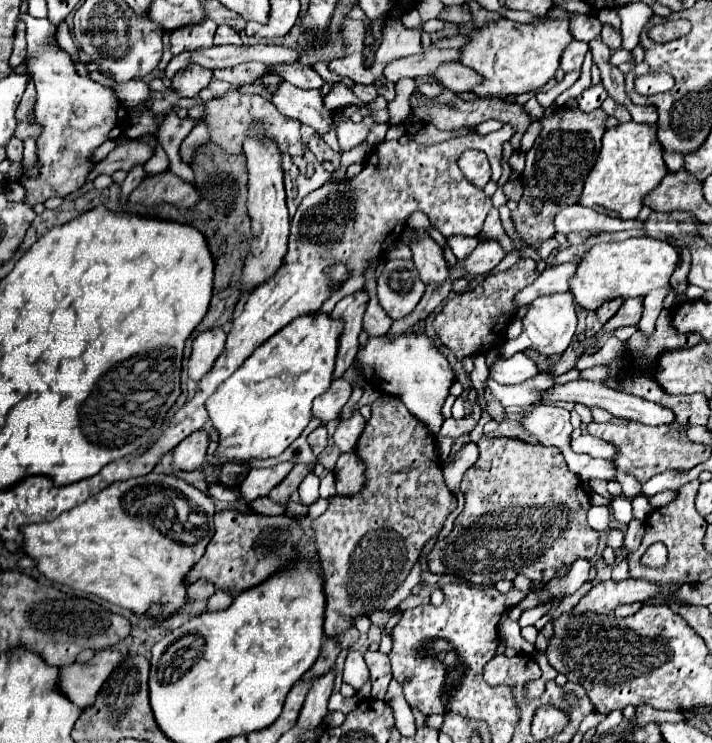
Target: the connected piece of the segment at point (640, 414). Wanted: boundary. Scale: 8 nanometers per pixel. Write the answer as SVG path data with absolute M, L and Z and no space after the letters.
M574 380L574 382L568 382L568 384L562 384L562 386L552 386L550 390L546 390L542 394L544 398L548 400L568 400L568 402L574 402L574 404L584 404L588 408L602 408L606 412L610 412L612 416L620 416L620 418L628 418L628 420L634 420L634 422L642 422L642 424L648 424L648 426L662 426L662 424L672 424L674 422L674 412L662 404L654 404L654 402L648 402L644 398L638 398L634 394L626 394L622 390L612 390L608 386L604 386L602 382L586 382L586 380Z

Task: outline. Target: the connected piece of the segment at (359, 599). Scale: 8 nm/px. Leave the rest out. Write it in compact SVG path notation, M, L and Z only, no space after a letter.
M380 396L372 404L372 418L358 440L358 456L366 464L366 486L356 496L334 496L330 498L328 510L314 520L316 548L324 572L324 594L326 594L326 614L324 632L334 636L348 630L354 624L358 612L370 614L384 604L396 586L400 586L416 564L424 544L442 530L448 514L456 508L456 498L444 484L440 460L436 454L434 436L428 428L414 418L408 408L398 398Z

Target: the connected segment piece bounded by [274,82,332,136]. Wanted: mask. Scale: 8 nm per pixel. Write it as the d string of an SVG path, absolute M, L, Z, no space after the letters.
M282 82L278 92L274 92L274 106L286 118L310 126L318 136L324 136L332 126L332 112L324 106L320 90L302 90L290 82Z

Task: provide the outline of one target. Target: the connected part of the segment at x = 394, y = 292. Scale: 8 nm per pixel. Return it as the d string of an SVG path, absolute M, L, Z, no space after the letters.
M386 260L378 276L378 300L392 320L410 314L424 294L424 284L412 260Z

